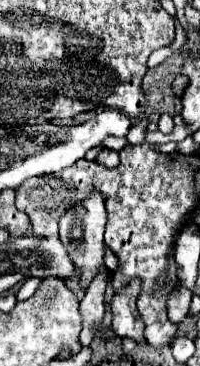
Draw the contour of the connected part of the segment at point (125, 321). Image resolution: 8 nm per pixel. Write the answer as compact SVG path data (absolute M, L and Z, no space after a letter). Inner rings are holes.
M134 277L114 293L114 297L112 297L112 329L120 337L132 337L136 343L146 345L146 341L144 341L144 323L142 323L142 317L140 317L138 307L136 307L136 299L138 299L140 291L142 291L142 279Z

